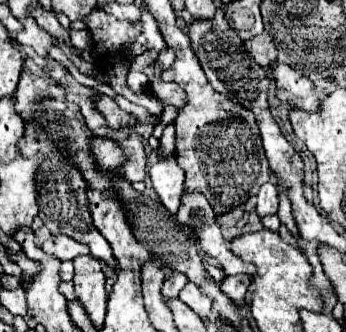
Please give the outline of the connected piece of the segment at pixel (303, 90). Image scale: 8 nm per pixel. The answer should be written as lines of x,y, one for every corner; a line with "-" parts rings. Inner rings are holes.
272,61
270,69
278,85
278,91
276,91
278,99
288,101
304,111
318,109
318,97
314,95
314,85
306,75
300,75
290,65
284,65
278,61

